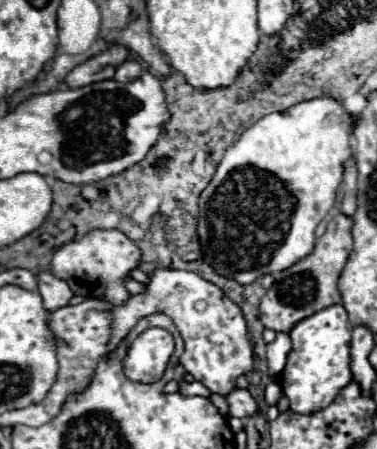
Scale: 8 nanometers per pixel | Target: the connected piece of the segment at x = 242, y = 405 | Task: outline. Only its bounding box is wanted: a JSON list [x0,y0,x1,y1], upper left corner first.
[225,387,257,417]

